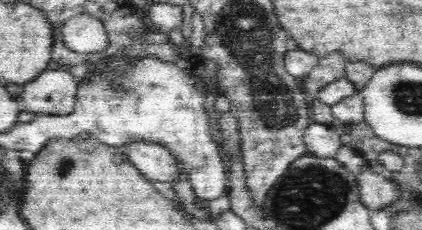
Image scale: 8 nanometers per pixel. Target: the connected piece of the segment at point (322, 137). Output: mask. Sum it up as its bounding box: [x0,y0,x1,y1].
[304,122,343,159]

